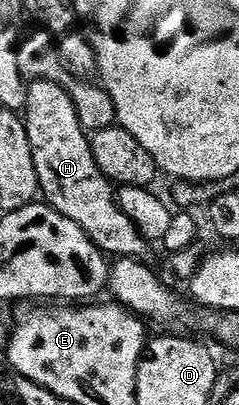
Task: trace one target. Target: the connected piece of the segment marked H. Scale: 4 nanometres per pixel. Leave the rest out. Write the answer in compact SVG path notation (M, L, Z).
M33 80L26 89L24 118L41 198L84 229L85 235L107 256L145 260L149 240L143 238L136 225L120 209L115 184L106 179L100 165L96 165L96 157L92 157L90 148L90 135L82 130L72 97L52 81Z

